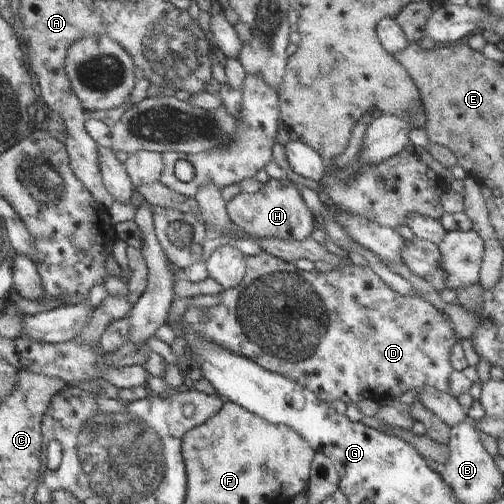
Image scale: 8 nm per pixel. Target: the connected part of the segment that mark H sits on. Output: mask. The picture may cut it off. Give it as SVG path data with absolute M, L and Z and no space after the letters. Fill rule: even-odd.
M271 180L263 183L255 193L239 193L225 204L225 210L230 222L237 224L249 236L255 238L279 238L279 240L305 240L313 229L318 226L318 220L299 196L297 188L289 180Z

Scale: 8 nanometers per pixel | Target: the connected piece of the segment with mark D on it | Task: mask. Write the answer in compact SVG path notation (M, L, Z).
M265 251L253 256L246 256L244 262L245 274L241 278L241 282L233 288L223 289L223 292L219 293L219 303L209 307L209 310L205 312L205 316L203 316L205 320L196 322L191 326L197 332L197 336L203 336L205 340L209 340L209 344L220 345L221 348L228 349L229 352L247 357L259 368L278 374L306 388L317 396L317 400L323 400L323 402L330 403L332 400L341 400L347 405L362 400L371 400L377 403L381 398L399 397L404 392L421 385L431 386L449 395L449 374L454 371L449 364L449 357L451 346L457 341L454 336L455 332L449 323L449 319L420 296L401 296L397 294L384 282L381 282L379 276L367 265L337 266L337 268L331 268L326 273L317 269L302 271L296 269L293 262L285 262L267 254Z

